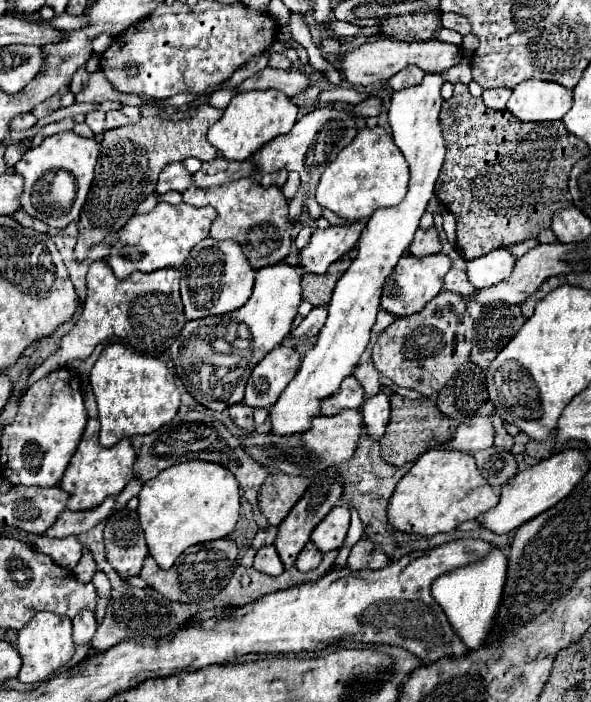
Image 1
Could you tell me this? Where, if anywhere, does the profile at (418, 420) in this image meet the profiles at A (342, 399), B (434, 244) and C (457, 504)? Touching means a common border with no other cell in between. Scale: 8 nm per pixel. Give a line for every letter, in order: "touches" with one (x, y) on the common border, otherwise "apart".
A: apart
B: apart
C: touches (423, 453)

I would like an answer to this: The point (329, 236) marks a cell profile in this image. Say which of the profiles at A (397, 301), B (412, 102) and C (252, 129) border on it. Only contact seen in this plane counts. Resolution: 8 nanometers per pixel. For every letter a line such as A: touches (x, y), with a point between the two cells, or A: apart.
A: apart
B: touches (362, 233)
C: apart

